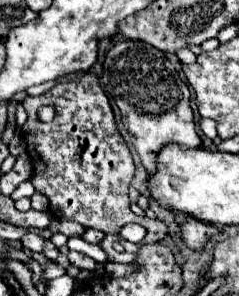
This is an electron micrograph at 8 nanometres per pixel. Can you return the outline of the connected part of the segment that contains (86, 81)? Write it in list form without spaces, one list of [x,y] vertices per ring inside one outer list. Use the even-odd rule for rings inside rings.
[[[81,73],[79,79],[55,85],[39,97],[25,97],[21,105],[29,115],[21,133],[27,139],[27,155],[33,163],[33,185],[49,197],[55,219],[71,219],[85,227],[101,229],[105,233],[101,247],[113,263],[131,263],[139,251],[139,245],[129,243],[119,235],[121,227],[127,223],[139,223],[147,229],[141,245],[159,243],[167,235],[163,221],[139,217],[131,211],[129,183],[135,165],[117,131],[109,99],[103,93],[97,75]],[[43,105],[55,107],[55,119],[51,123],[43,123],[37,117],[37,109]]]

